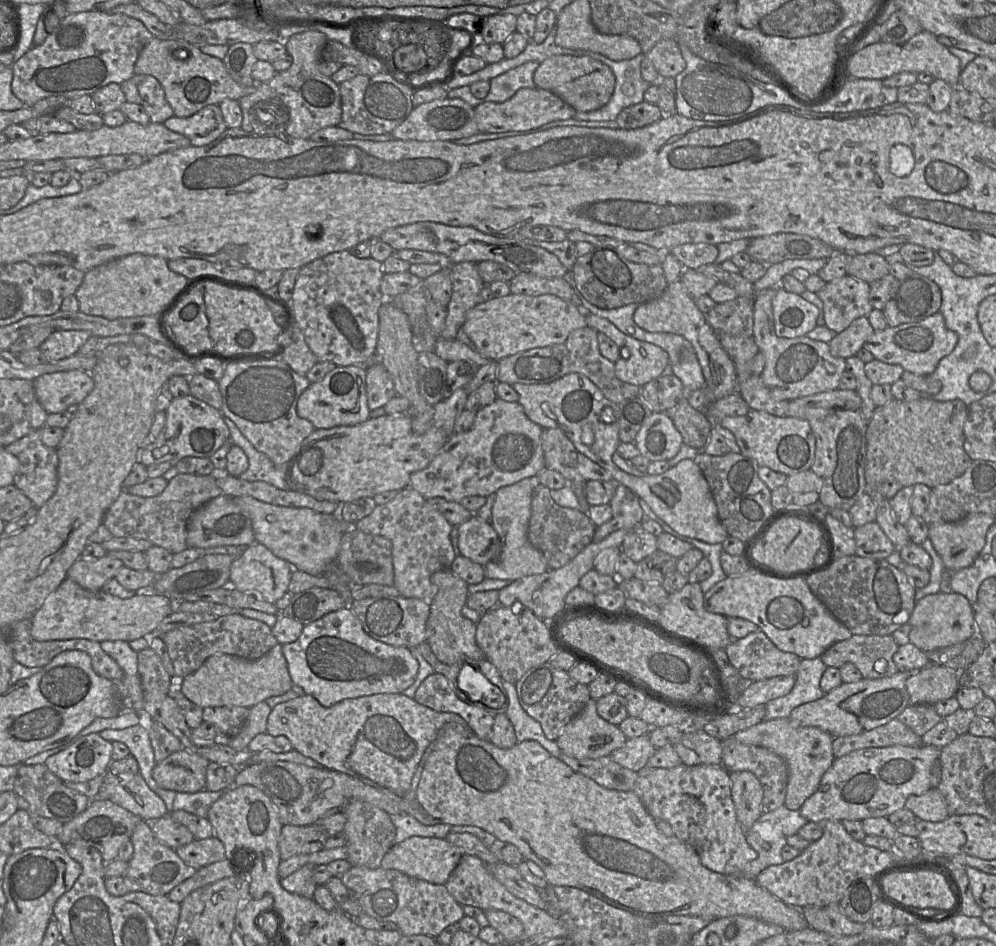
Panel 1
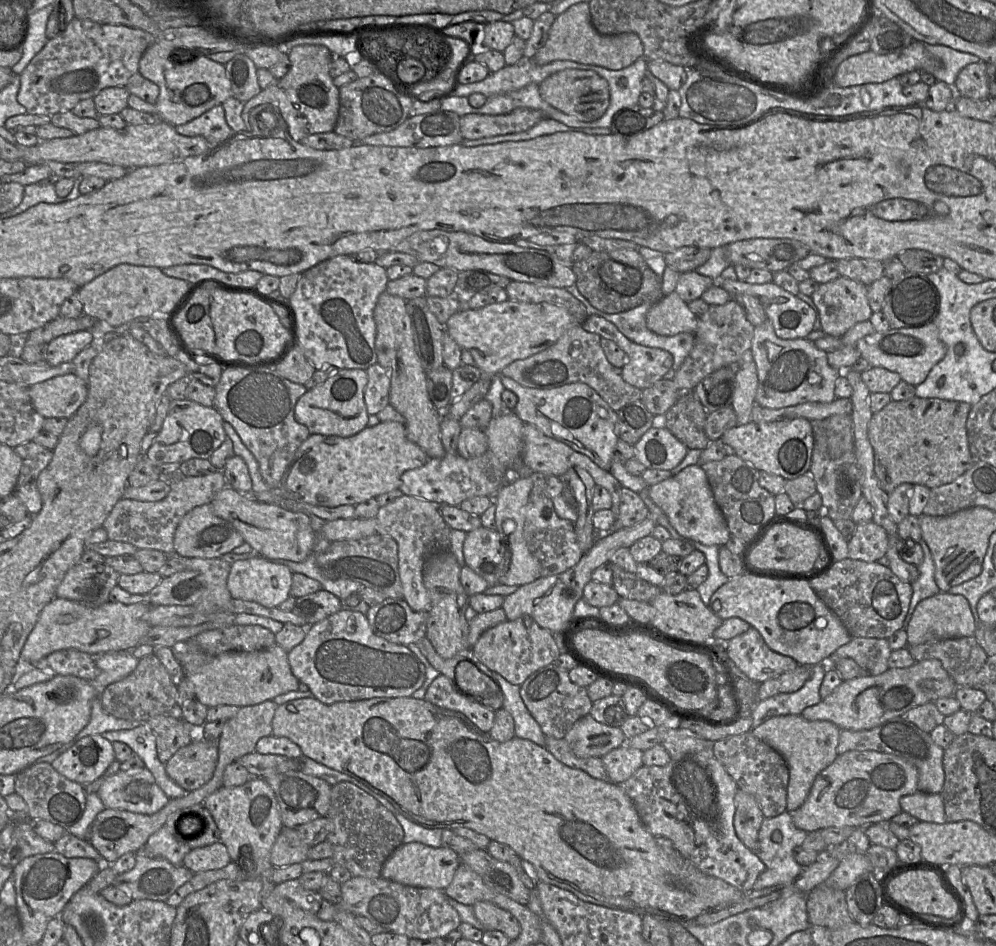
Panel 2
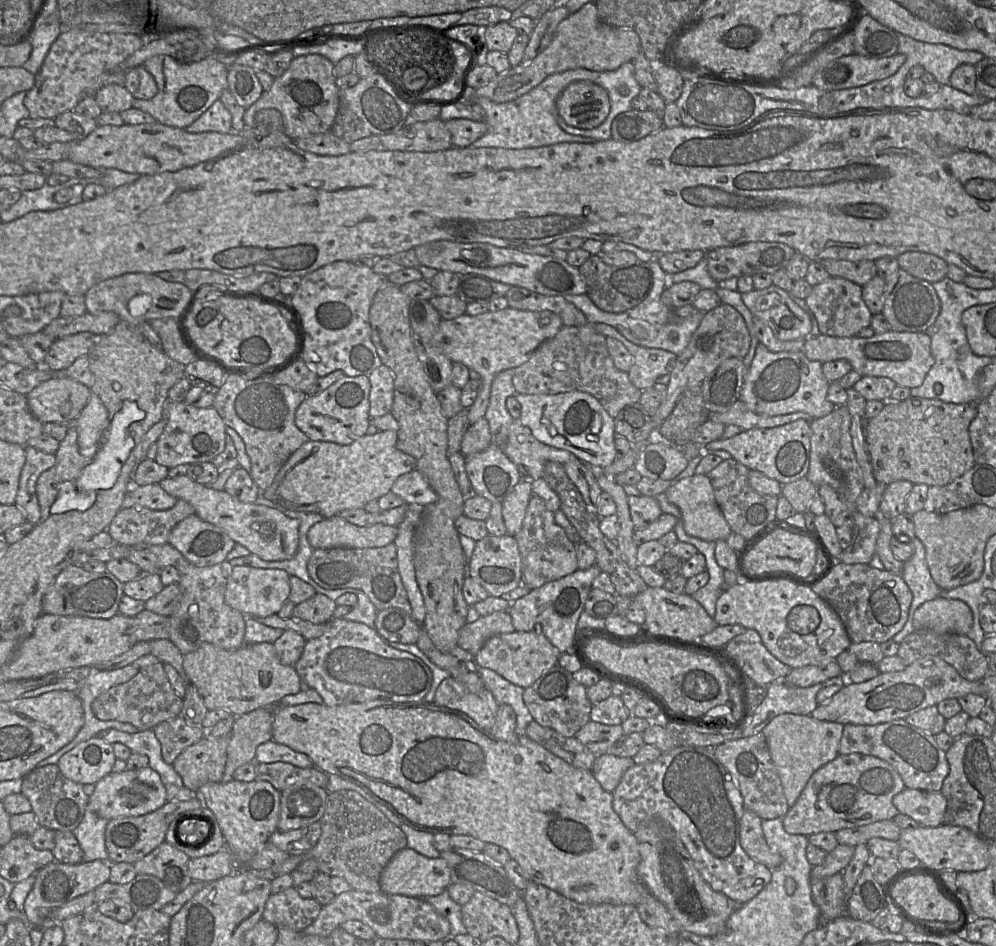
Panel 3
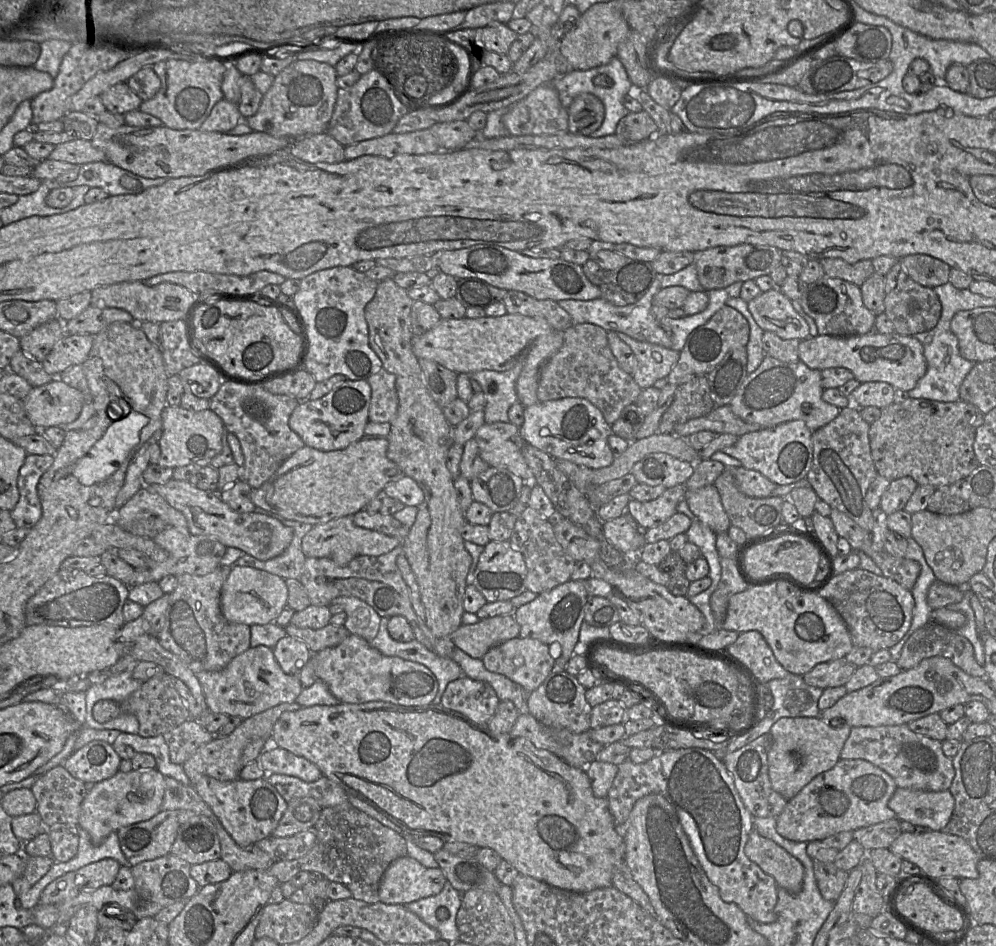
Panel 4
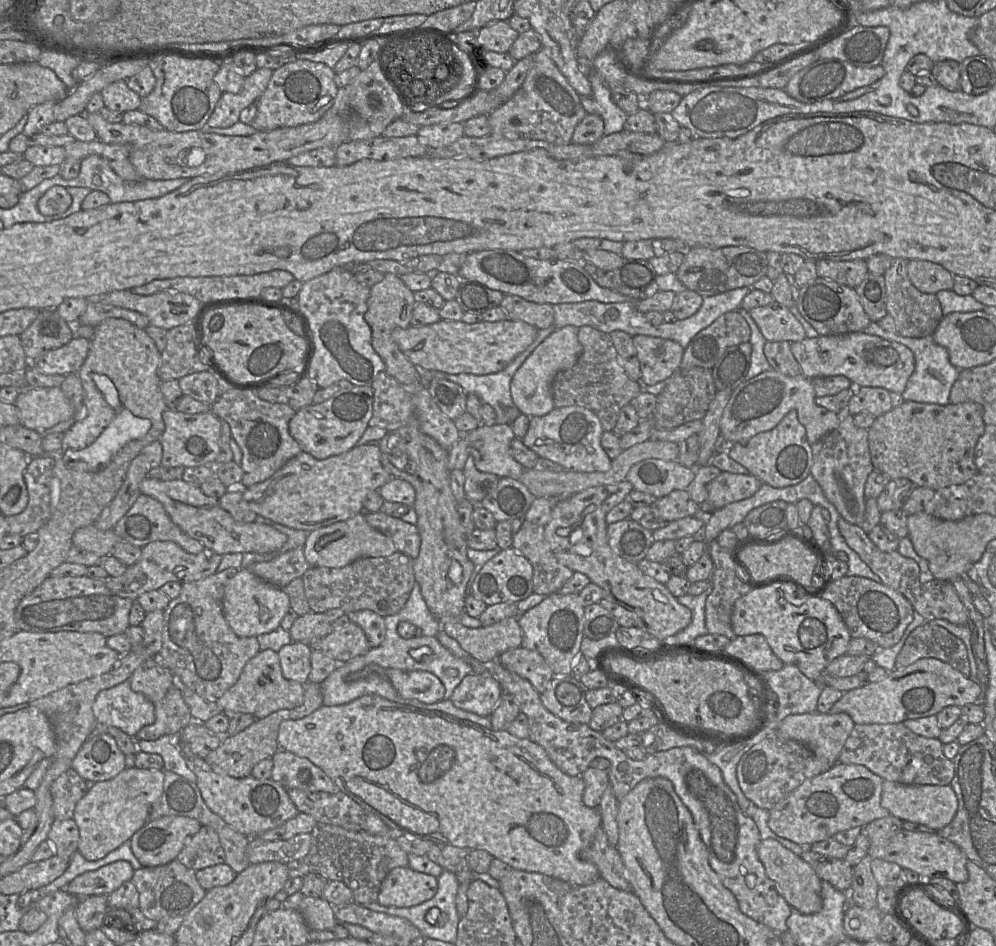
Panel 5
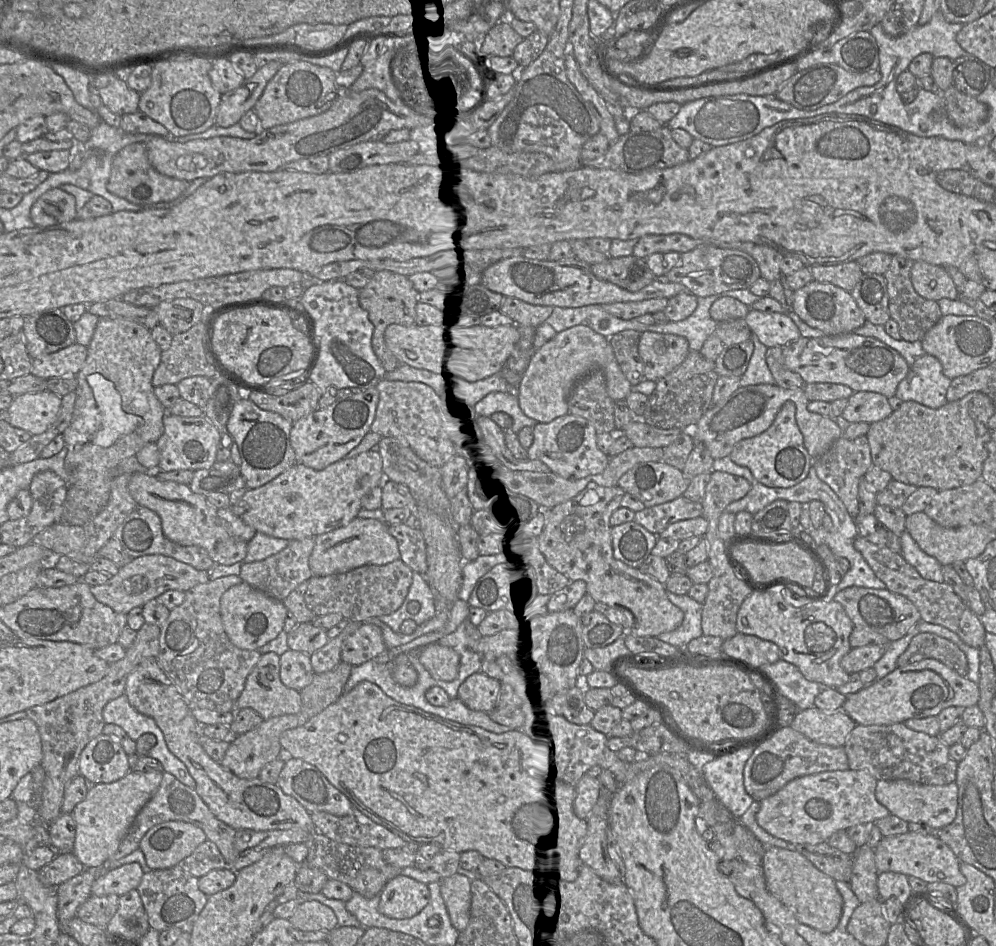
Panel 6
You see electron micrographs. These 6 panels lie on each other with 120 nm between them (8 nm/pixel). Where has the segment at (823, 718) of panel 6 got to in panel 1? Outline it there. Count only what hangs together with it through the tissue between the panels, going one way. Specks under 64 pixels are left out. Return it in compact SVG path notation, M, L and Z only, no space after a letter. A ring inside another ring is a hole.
M789 718L765 719L735 733L732 737L743 744L767 748L784 759L788 768L784 805L789 810L801 808L805 800L817 790L823 774L835 759L832 749L833 737L829 733L816 727L800 726Z

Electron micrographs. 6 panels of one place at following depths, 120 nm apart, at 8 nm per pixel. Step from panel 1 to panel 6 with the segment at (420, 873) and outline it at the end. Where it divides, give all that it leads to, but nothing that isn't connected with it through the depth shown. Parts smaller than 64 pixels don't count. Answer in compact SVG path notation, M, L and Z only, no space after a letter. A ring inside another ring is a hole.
M401 873L383 887L378 909L389 918L408 919L418 914L429 901L428 886Z

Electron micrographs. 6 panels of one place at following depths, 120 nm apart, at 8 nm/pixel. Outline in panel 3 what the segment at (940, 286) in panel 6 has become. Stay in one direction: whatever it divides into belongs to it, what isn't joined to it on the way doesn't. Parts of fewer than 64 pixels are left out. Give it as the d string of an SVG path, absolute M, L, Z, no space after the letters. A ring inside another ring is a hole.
M910 251L897 257L900 268L910 275L934 283L947 276L948 263L931 253Z

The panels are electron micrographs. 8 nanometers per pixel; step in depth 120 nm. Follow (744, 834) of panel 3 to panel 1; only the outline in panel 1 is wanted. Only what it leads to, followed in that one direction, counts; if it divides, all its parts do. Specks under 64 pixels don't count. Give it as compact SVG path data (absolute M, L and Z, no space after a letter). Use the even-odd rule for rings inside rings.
M749 771L731 772L729 777L737 819L746 831L762 814L763 788L757 777Z

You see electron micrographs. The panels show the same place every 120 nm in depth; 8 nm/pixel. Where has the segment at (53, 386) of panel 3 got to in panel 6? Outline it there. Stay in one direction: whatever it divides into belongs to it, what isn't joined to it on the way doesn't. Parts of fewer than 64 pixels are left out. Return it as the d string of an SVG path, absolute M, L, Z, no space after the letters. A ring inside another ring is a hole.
M45 390L16 395L4 413L13 426L27 431L32 436L46 431L57 419L61 397Z

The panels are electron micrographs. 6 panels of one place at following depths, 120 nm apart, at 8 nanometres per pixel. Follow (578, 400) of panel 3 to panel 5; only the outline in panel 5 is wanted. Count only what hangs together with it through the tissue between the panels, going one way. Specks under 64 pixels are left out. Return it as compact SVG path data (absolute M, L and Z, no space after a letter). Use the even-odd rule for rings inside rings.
M581 406L554 408L544 416L530 417L528 431L522 442L540 458L560 464L564 470L577 472L606 472L612 460L601 446L604 430L598 416Z

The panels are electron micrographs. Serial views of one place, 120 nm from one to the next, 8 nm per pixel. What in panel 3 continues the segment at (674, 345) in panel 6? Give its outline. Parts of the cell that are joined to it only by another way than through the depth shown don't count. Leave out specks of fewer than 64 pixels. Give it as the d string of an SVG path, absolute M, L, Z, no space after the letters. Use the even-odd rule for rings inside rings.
M605 323L594 324L597 332L605 337L620 341L633 356L633 364L628 371L631 383L640 390L645 390L663 375L670 375L673 371L677 355L658 348L638 346L627 340L617 329Z

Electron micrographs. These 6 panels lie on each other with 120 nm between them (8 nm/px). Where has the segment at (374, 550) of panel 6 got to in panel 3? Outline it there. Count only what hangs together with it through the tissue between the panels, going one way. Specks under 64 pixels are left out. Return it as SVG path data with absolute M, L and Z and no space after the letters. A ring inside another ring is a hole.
M335 515L312 525L307 538L314 549L373 548L392 543L396 535L395 526L377 523L362 527Z

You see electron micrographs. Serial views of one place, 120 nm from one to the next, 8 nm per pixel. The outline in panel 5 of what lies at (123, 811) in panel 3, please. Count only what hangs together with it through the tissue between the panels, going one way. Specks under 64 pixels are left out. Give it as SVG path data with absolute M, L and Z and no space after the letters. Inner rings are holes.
M125 768L116 777L94 783L93 787L77 803L73 820L76 822L80 841L78 851L89 861L104 858L117 849L149 820L154 804L162 795L164 771Z

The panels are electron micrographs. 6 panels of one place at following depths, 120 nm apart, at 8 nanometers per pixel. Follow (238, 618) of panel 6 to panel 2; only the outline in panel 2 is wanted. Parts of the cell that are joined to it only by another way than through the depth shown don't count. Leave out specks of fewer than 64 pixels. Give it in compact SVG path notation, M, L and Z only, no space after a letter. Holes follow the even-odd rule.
M255 555L231 563L227 588L233 599L273 608L290 596L292 575L288 566Z

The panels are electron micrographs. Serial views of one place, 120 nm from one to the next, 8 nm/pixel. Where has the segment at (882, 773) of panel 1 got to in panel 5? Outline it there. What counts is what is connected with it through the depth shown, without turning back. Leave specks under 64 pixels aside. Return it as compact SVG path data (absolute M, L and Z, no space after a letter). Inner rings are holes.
M837 762L829 770L816 775L789 793L769 810L769 828L778 836L809 848L812 844L833 837L836 833L855 827L864 827L870 822L885 818L891 813L881 806L884 779L858 764Z

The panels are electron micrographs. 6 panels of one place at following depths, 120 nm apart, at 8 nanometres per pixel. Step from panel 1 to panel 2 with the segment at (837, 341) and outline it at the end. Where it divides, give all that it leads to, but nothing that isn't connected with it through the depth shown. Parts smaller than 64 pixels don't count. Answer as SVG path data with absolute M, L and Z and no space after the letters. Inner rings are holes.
M869 320L855 324L840 337L842 346L833 352L827 353L829 365L839 372L850 369L861 357L860 352L856 348L857 341L874 332L875 329Z

